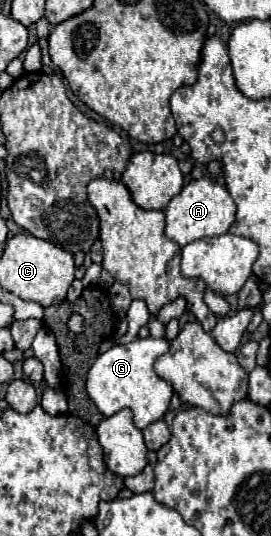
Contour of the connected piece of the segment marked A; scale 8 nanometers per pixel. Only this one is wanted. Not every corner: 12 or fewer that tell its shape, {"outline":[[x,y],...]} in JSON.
{"outline":[[192,179],[170,199],[180,247],[226,233],[236,205],[222,183]]}

